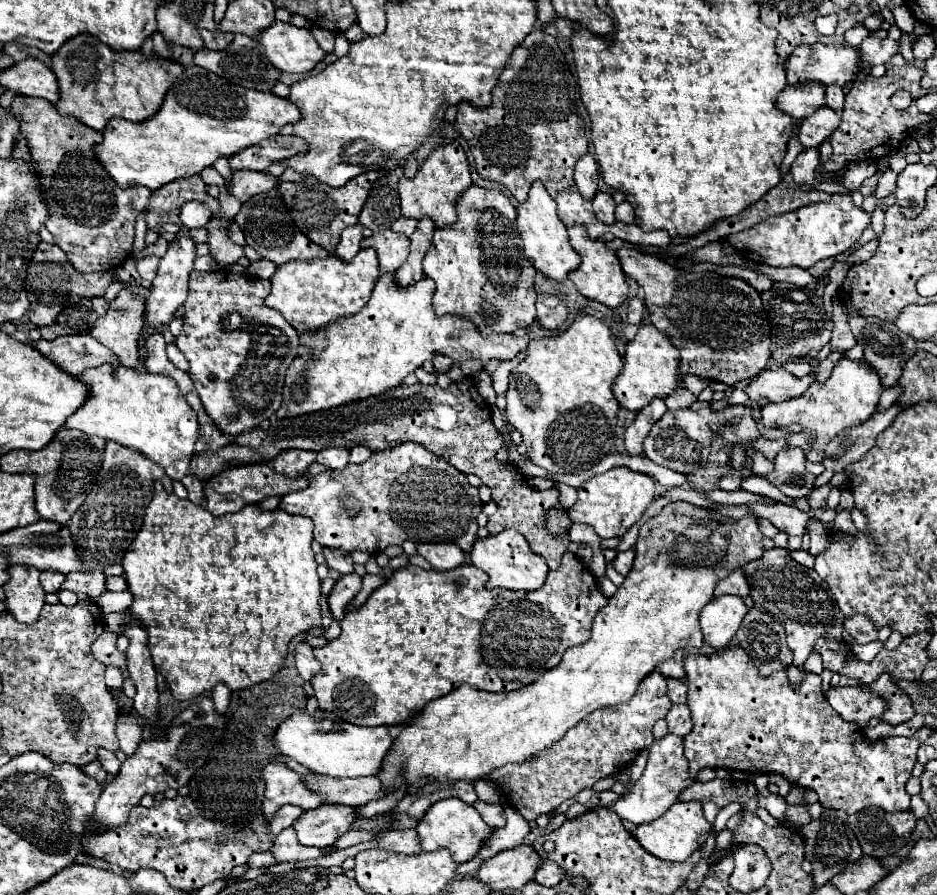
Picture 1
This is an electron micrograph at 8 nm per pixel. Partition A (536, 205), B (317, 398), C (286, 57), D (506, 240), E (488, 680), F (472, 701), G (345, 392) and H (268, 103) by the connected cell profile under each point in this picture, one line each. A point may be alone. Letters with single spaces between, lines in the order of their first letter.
A
B G
C
D
E
F
H

